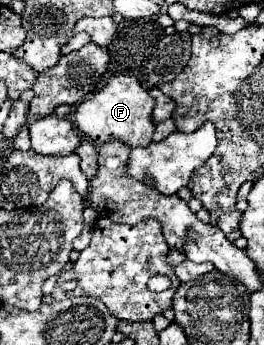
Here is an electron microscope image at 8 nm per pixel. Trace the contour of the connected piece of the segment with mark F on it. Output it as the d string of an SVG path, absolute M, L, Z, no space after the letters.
M114 75L102 89L92 93L88 101L80 103L74 109L72 119L86 137L90 137L92 141L100 139L100 145L116 139L130 147L148 147L152 143L152 135L156 129L152 119L152 109L154 109L154 99L138 83L136 77Z

